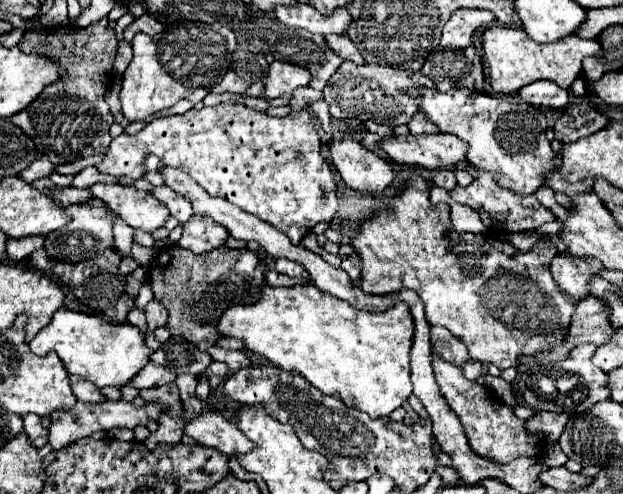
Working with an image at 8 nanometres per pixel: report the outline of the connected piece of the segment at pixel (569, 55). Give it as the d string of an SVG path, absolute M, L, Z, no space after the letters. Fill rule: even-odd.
M487 28L481 36L483 56L489 66L489 84L493 92L517 92L525 84L535 80L551 80L561 88L569 88L581 72L581 60L585 56L601 56L601 44L597 40L583 40L567 36L549 44L537 44L525 36L519 28Z

